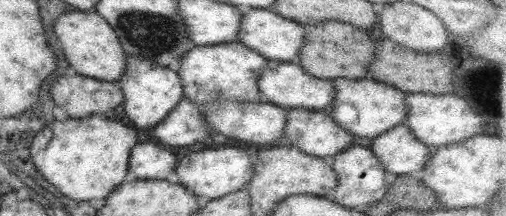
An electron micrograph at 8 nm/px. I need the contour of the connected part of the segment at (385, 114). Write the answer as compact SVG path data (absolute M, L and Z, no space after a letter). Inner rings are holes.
M370 77L359 80L337 78L332 81L332 87L335 89L333 102L323 111L327 111L339 127L352 135L370 139L403 123L406 110L403 91L376 82Z

